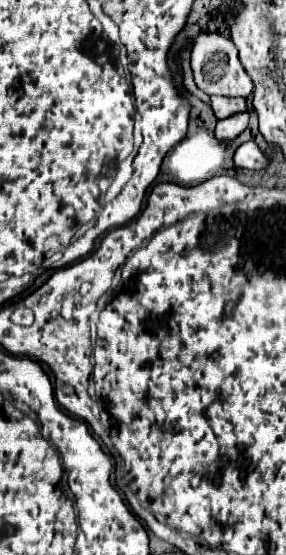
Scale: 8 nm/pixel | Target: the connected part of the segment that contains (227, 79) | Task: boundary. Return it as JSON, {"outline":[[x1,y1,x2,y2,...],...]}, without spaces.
{"outline":[[201,31,195,37,195,45,191,51,191,69,195,75,195,83,207,95,229,95,229,97,247,97,253,91,251,77,245,73,239,51,229,37,219,31]]}

